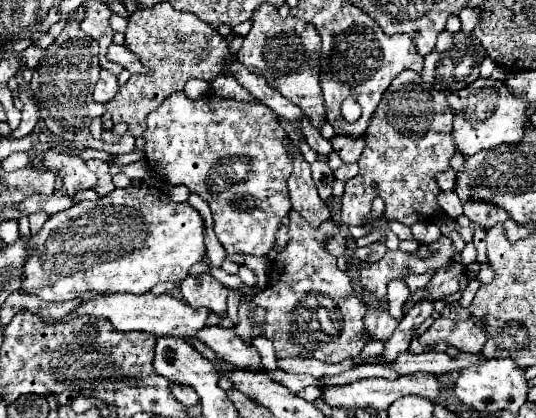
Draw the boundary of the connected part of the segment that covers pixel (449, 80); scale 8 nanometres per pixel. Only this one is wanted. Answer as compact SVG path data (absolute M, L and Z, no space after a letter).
M445 30L437 36L435 48L425 56L425 66L423 66L421 78L423 78L423 82L431 84L435 90L449 94L449 92L461 90L461 88L469 86L471 82L475 82L483 60L485 60L485 50L483 50L483 46L479 46L479 42L475 42L473 34L465 34L465 32L451 34Z

